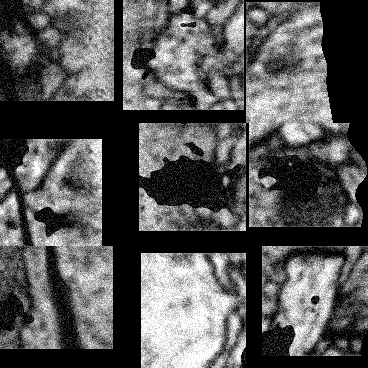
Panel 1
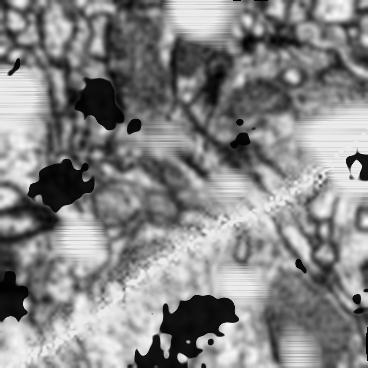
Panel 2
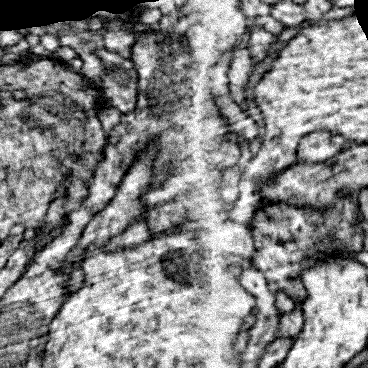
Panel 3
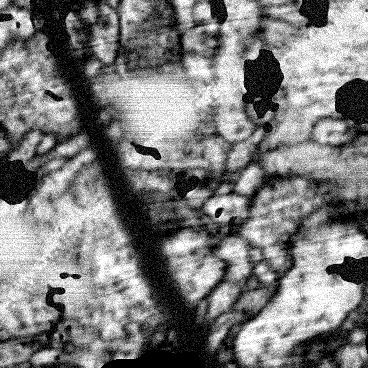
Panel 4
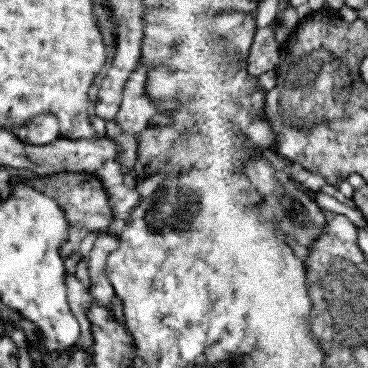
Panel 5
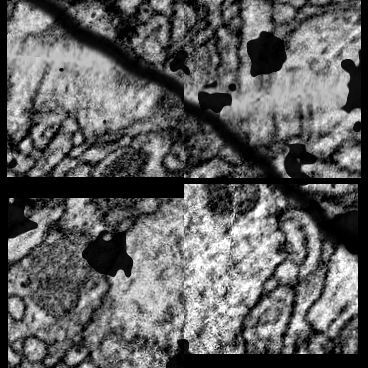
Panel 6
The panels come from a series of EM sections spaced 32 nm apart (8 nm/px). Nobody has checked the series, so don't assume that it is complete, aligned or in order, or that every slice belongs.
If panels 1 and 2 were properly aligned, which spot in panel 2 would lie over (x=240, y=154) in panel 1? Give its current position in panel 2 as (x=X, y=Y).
(x=69, y=212)

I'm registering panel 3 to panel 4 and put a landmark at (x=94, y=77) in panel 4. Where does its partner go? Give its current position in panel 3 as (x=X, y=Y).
(x=114, y=127)

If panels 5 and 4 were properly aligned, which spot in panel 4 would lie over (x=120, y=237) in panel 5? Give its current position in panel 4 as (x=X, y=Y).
(x=210, y=245)

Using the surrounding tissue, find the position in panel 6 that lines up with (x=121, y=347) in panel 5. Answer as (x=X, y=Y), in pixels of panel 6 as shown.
(x=258, y=326)

